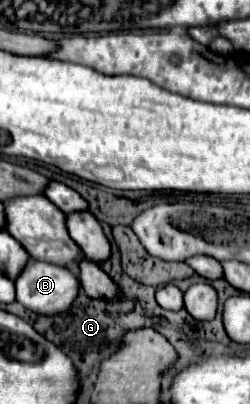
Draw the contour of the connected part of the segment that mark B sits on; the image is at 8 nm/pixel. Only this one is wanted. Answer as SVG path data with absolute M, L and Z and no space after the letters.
M30 257L26 267L22 269L22 273L16 277L16 301L20 301L30 311L52 315L52 313L70 309L70 305L78 293L78 287L80 287L78 279L66 267L46 263L46 261L36 261Z

